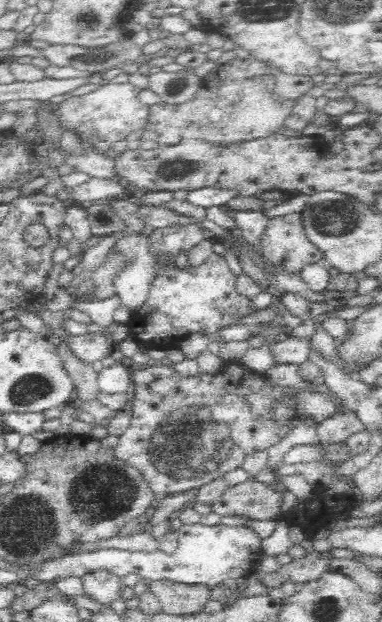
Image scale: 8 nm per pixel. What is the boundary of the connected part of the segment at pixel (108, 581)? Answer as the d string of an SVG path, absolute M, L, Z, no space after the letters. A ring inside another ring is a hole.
M106 570L86 574L81 578L83 593L100 606L110 605L121 598L122 579Z

